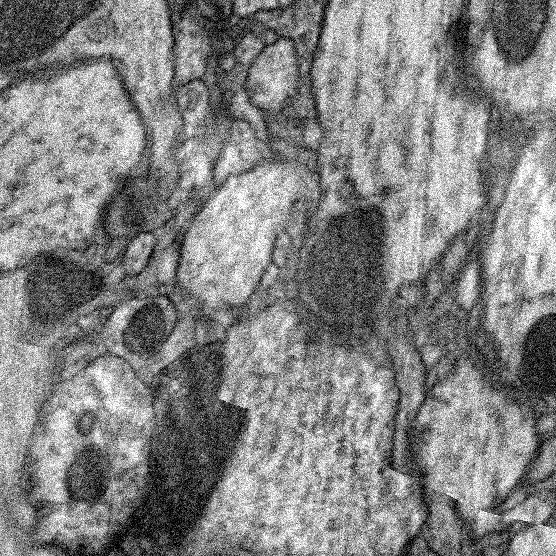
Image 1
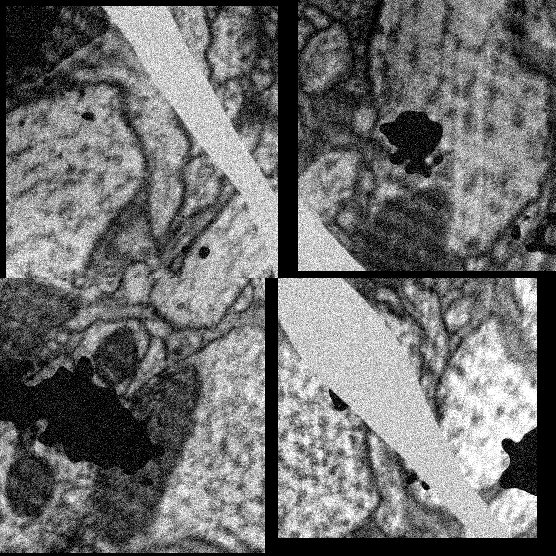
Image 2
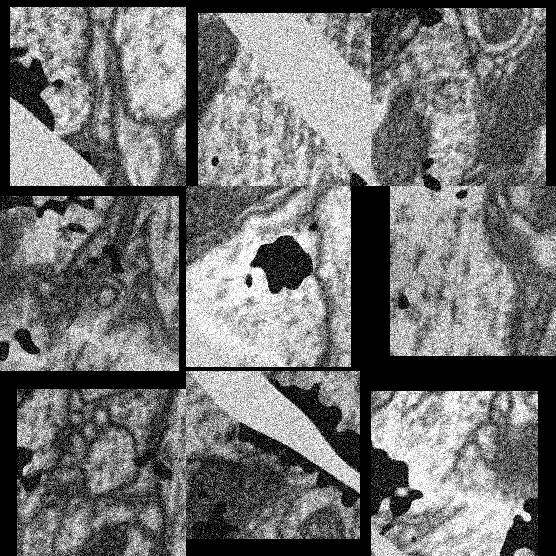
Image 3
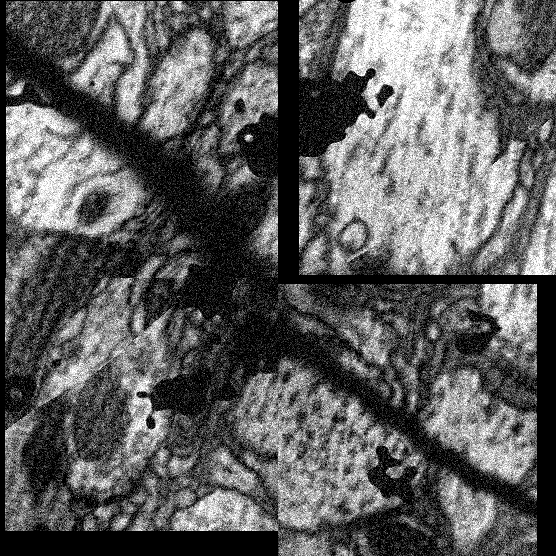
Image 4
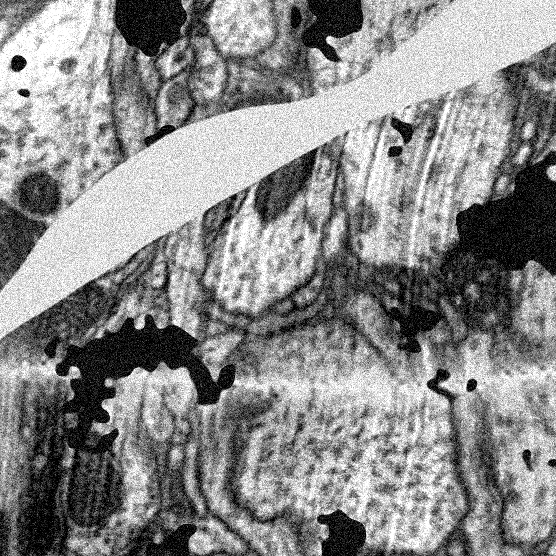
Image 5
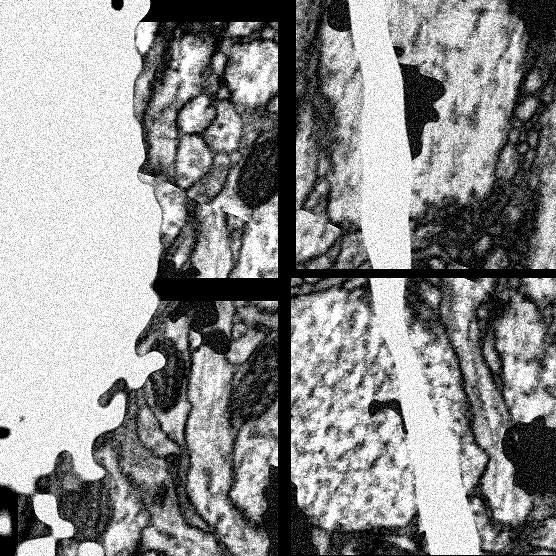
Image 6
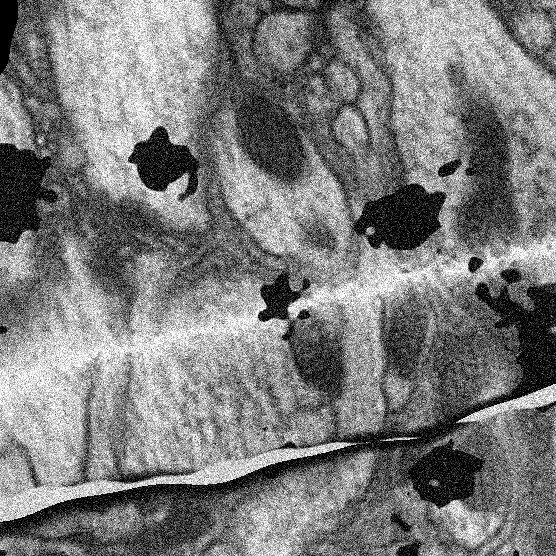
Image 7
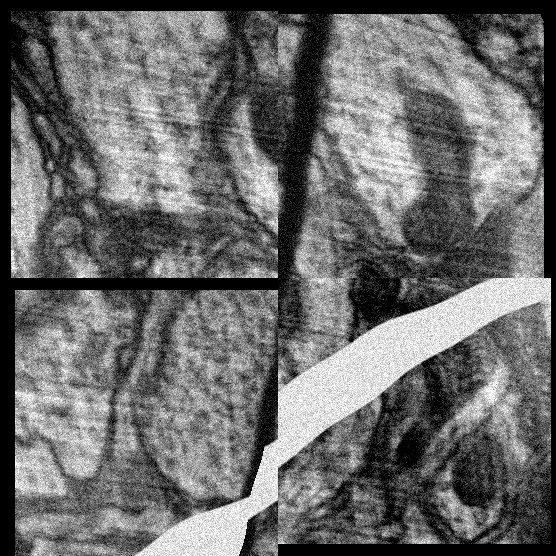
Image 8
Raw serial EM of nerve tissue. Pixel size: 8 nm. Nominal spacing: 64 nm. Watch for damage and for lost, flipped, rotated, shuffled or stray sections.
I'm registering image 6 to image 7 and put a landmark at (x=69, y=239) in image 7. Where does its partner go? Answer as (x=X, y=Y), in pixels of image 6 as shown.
(x=502, y=246)

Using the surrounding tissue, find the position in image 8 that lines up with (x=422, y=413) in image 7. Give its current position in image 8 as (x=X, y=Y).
(x=417, y=410)

